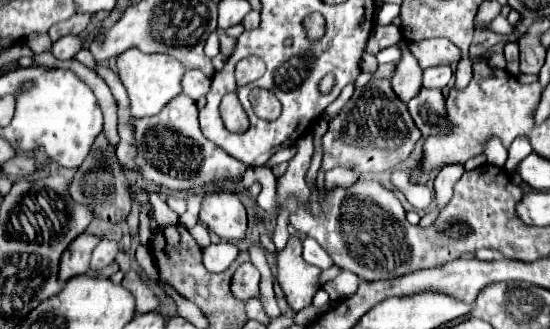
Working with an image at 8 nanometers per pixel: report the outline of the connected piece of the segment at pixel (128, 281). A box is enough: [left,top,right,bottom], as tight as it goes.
[122,270,158,312]

